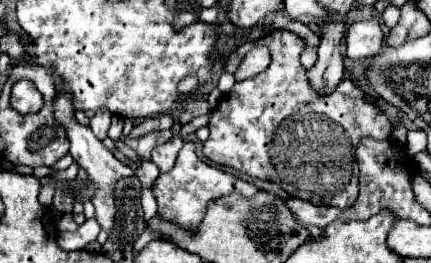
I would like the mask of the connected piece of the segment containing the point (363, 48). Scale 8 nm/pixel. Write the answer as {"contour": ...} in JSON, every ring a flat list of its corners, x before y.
{"contour":[[376,17,368,21,356,21,346,31,346,47,348,57,364,57,370,59,384,47,384,33,376,21]]}

